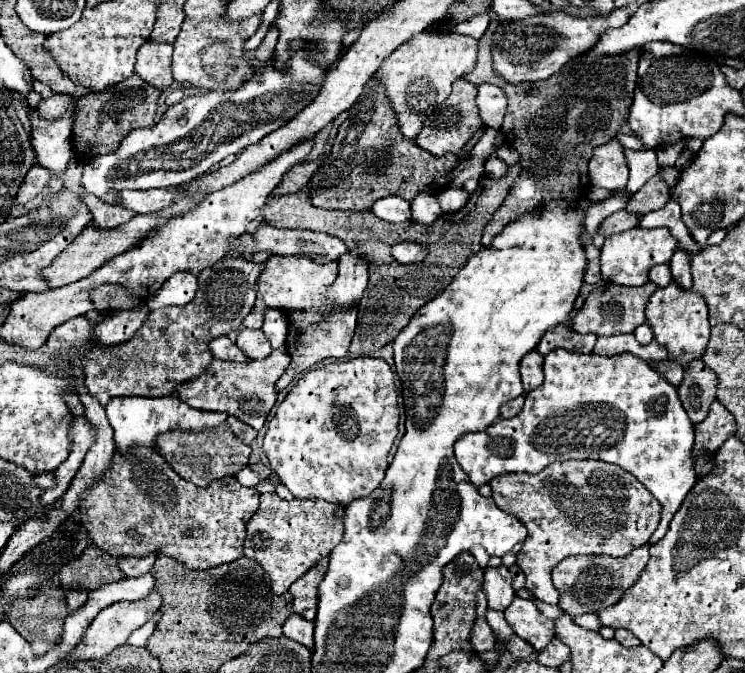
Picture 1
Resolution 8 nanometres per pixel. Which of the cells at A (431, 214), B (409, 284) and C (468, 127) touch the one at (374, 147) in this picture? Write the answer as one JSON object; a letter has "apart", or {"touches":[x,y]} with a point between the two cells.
{"A":{"touches":[423,192]},"B":{"touches":[332,210]},"C":{"touches":[434,154]}}

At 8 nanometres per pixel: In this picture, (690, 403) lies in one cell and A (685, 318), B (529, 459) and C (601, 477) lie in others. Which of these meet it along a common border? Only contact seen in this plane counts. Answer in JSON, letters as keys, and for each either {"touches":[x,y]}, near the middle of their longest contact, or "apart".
{"A":{"touches":[692,364]},"B":{"touches":[683,407]},"C":"apart"}

